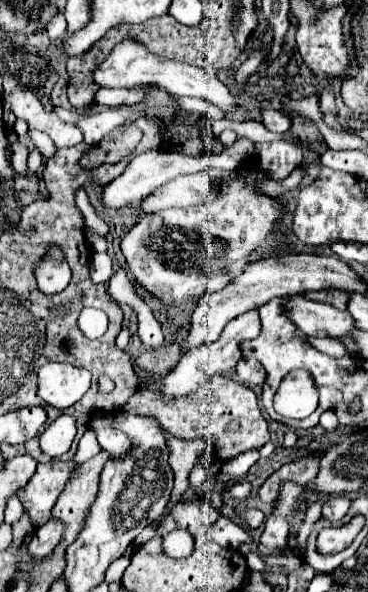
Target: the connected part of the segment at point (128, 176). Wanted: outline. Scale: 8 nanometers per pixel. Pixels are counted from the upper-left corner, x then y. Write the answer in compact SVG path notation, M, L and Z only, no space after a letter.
M150 149L138 157L134 157L128 167L124 169L122 175L118 175L114 181L110 181L104 191L102 191L102 199L100 203L104 207L126 207L126 205L136 205L140 199L148 197L154 189L158 189L160 185L172 181L178 175L186 175L186 173L196 173L200 169L208 169L212 165L218 165L218 157L208 157L208 155L200 155L198 159L190 159L182 153L172 153L172 151L160 151L160 149Z

